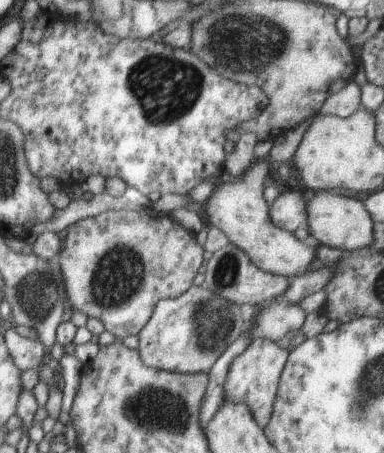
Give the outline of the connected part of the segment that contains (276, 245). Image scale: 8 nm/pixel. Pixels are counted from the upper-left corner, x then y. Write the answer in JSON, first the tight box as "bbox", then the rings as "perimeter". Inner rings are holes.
{"bbox":[201,159,317,279],"perimeter":[[[266,159],[263,161],[252,161],[251,166],[249,166],[245,172],[243,172],[243,174],[241,174],[241,176],[237,176],[239,178],[239,180],[237,180],[236,182],[236,177],[235,177],[235,181],[234,182],[223,182],[223,183],[219,183],[217,184],[217,186],[215,186],[212,195],[209,197],[208,200],[206,200],[203,204],[203,210],[201,212],[203,220],[205,222],[205,224],[211,226],[211,228],[219,228],[219,230],[221,230],[221,232],[223,232],[223,234],[225,234],[225,236],[227,236],[227,238],[229,238],[229,243],[233,246],[233,247],[237,247],[238,249],[243,250],[243,252],[245,252],[245,254],[247,254],[247,258],[249,258],[249,260],[253,261],[253,264],[255,264],[255,266],[258,266],[261,270],[264,270],[266,273],[271,273],[271,274],[277,274],[279,276],[289,276],[289,278],[293,279],[294,277],[297,277],[298,275],[307,273],[307,270],[309,270],[309,266],[311,266],[311,262],[313,262],[313,260],[315,260],[315,252],[317,252],[317,242],[313,241],[313,240],[297,240],[297,236],[295,236],[295,234],[293,234],[292,232],[287,232],[286,230],[277,228],[277,226],[275,226],[275,224],[273,224],[271,222],[271,218],[269,218],[269,208],[270,206],[267,205],[267,201],[265,201],[265,198],[263,197],[263,190],[265,190],[265,187],[267,186],[268,183],[270,183],[270,176],[271,176],[271,171],[274,168],[273,166],[274,164],[271,162],[270,159]]]}

